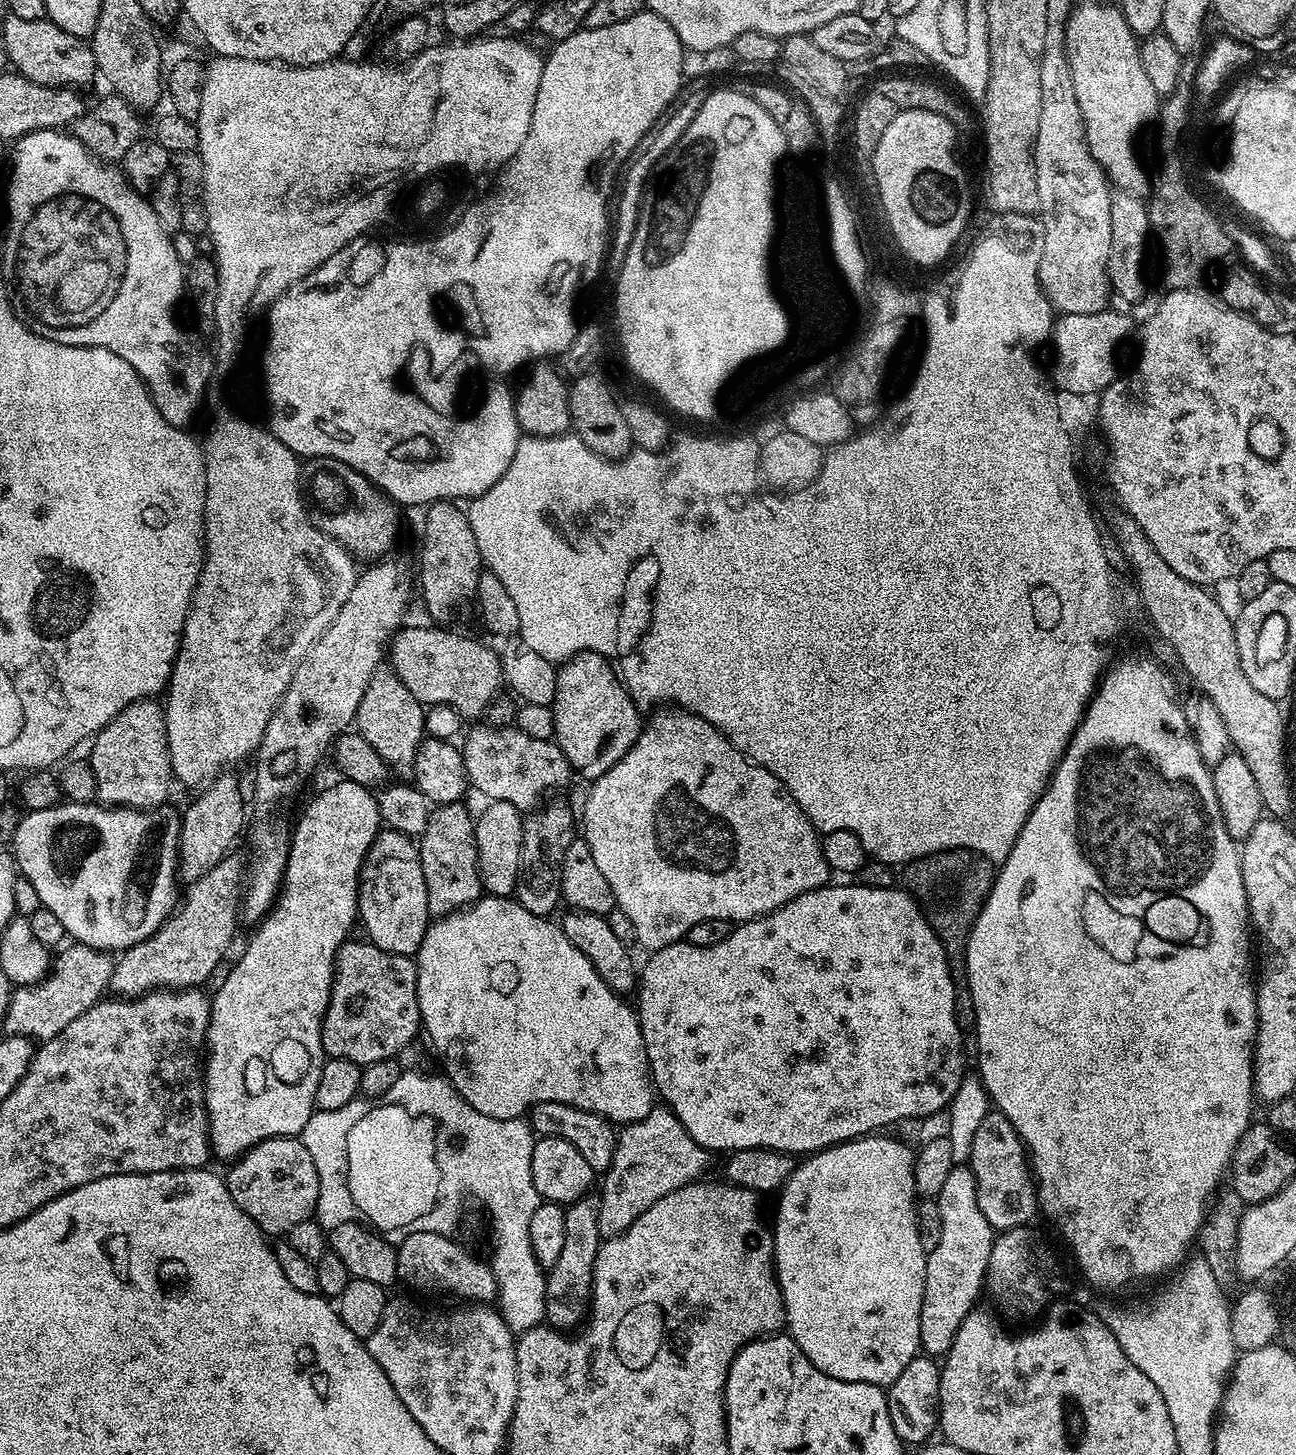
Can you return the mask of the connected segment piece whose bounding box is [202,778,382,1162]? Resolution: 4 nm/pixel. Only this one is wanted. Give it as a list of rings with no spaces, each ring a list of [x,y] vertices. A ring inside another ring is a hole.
[[[343,778],[337,784],[324,788],[304,808],[296,828],[291,829],[288,845],[288,865],[284,867],[284,882],[280,885],[280,894],[268,915],[255,925],[252,937],[240,957],[235,957],[233,969],[223,973],[222,988],[212,997],[212,1009],[208,1019],[208,1039],[206,1041],[206,1063],[202,1068],[204,1077],[204,1105],[208,1111],[208,1142],[211,1151],[220,1160],[231,1162],[243,1152],[249,1152],[258,1142],[278,1138],[279,1136],[299,1137],[304,1131],[306,1122],[310,1122],[316,1108],[314,1090],[318,1090],[318,1078],[322,1075],[322,1066],[326,1059],[322,1046],[322,1022],[330,1002],[332,993],[332,975],[336,973],[336,952],[349,939],[348,931],[358,920],[358,894],[360,893],[360,867],[377,832],[381,831],[380,811],[376,805],[376,796],[369,789],[358,786],[358,782],[350,782]]]

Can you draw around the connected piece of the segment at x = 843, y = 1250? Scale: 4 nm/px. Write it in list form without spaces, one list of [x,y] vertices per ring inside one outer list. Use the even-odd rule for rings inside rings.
[[[869,1134],[858,1140],[845,1140],[842,1144],[833,1144],[823,1152],[813,1152],[795,1165],[788,1181],[778,1193],[780,1201],[776,1204],[776,1221],[771,1221],[772,1258],[776,1261],[776,1280],[780,1283],[780,1293],[784,1295],[786,1328],[794,1342],[830,1378],[839,1380],[865,1380],[867,1384],[887,1386],[906,1370],[906,1366],[921,1351],[920,1347],[920,1311],[924,1293],[924,1275],[928,1257],[922,1242],[918,1238],[916,1225],[916,1205],[918,1195],[915,1188],[915,1170],[913,1168],[913,1149],[908,1149],[900,1140],[888,1134]]]

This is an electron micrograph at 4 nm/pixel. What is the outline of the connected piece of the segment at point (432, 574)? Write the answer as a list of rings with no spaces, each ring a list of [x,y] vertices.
[[[437,500],[435,504],[427,505],[424,516],[424,537],[420,540],[420,592],[424,595],[424,608],[433,616],[440,626],[451,625],[456,611],[463,604],[470,605],[476,599],[476,587],[482,571],[482,561],[478,542],[474,542],[474,530],[470,530],[468,513],[459,503],[450,500]]]

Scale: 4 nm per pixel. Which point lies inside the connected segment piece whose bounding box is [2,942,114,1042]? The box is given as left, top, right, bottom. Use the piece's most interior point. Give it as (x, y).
(76, 981)

